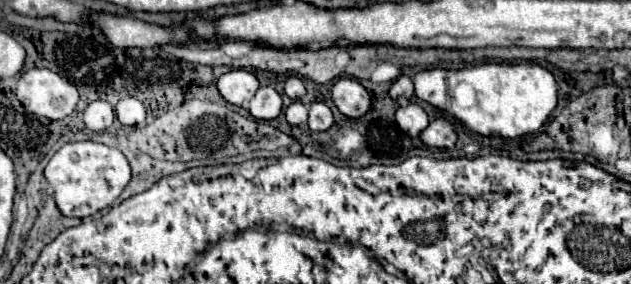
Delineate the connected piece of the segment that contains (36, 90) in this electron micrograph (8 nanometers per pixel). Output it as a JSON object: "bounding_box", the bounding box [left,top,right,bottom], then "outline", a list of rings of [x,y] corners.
{"bounding_box":[17,68,79,120],"outline":[[[33,68],[21,74],[17,98],[27,112],[39,118],[63,120],[75,110],[79,92],[59,74],[47,68]]]}

